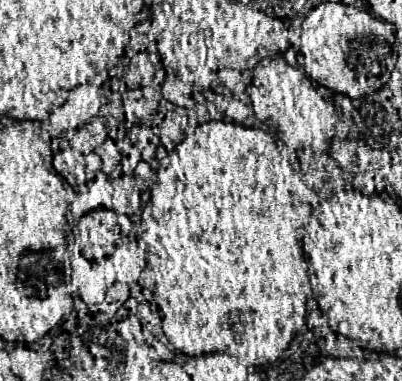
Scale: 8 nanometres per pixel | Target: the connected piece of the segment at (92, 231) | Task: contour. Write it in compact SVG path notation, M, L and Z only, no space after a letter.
M94 208L76 224L76 244L88 258L110 254L120 240L120 226L110 208Z

